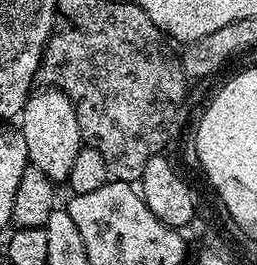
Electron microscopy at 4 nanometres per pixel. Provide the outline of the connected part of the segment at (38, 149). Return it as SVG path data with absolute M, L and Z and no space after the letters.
M57 90L35 91L27 99L20 113L20 131L26 143L26 158L36 165L50 180L55 182L69 181L76 154L84 146L80 134L80 122L76 122L76 110L73 102Z

